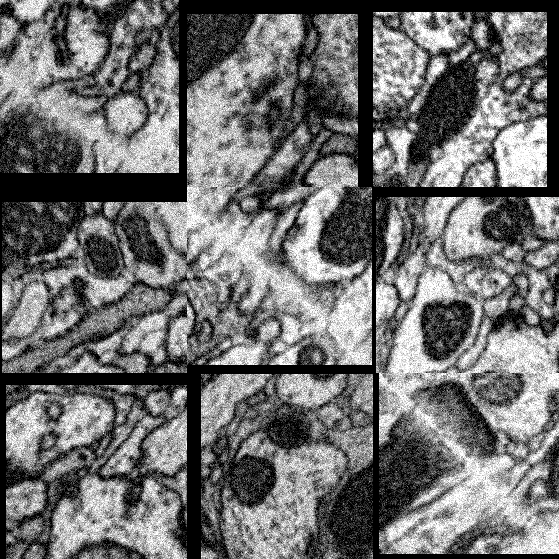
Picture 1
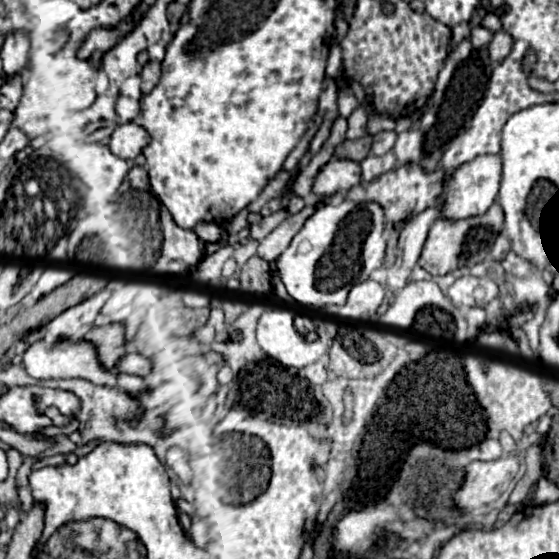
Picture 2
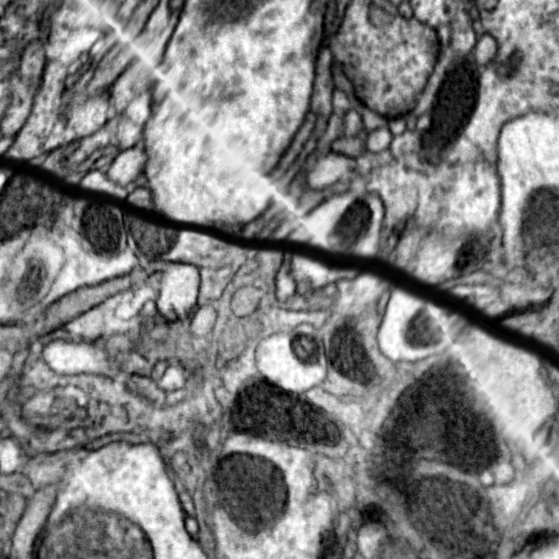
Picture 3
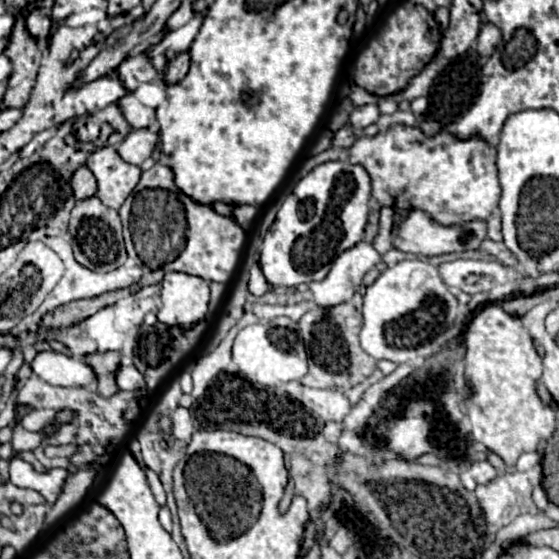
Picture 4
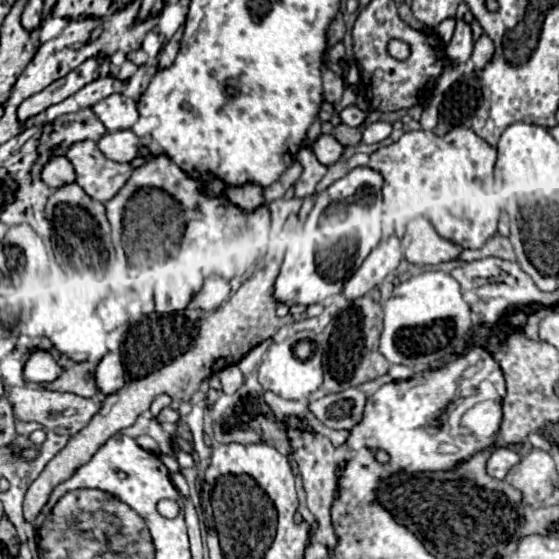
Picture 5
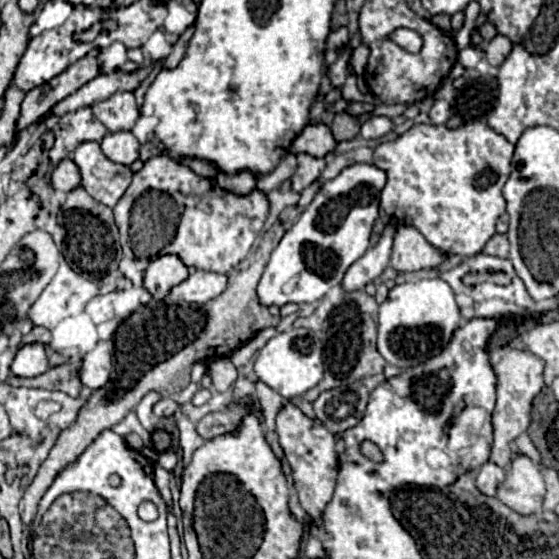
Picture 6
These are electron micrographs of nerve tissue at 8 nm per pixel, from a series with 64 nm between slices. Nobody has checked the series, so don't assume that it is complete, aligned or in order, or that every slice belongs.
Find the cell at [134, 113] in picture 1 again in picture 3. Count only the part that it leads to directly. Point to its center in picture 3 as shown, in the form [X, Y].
[125, 169]

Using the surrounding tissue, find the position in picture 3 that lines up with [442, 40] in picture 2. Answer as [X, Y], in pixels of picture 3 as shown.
[430, 44]

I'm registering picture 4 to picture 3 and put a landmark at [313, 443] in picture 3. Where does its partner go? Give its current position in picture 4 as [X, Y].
[291, 440]

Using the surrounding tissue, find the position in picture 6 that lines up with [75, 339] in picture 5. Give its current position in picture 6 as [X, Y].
[68, 331]

